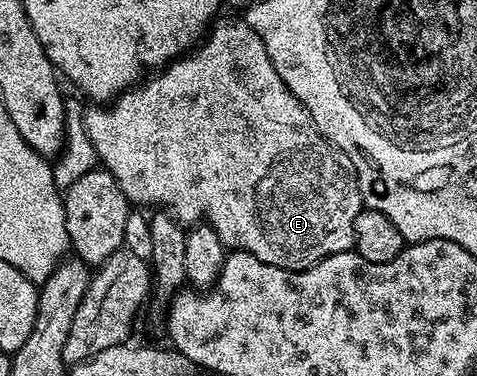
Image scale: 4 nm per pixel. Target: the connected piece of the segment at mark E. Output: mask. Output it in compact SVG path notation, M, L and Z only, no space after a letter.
M244 17L225 18L222 22L214 21L196 49L158 69L149 77L140 84L130 86L108 104L93 104L85 111L86 134L94 146L97 162L109 170L111 176L115 176L123 196L129 203L137 208L157 205L153 207L160 208L182 224L197 224L204 220L230 251L245 250L251 256L284 270L306 270L308 266L314 266L333 254L353 250L353 225L355 216L363 208L362 191L358 183L356 186L352 176L345 171L346 163L339 157L338 151L334 150L327 139L317 131L305 106L285 87L279 72L275 72L263 48L263 42L245 23Z

